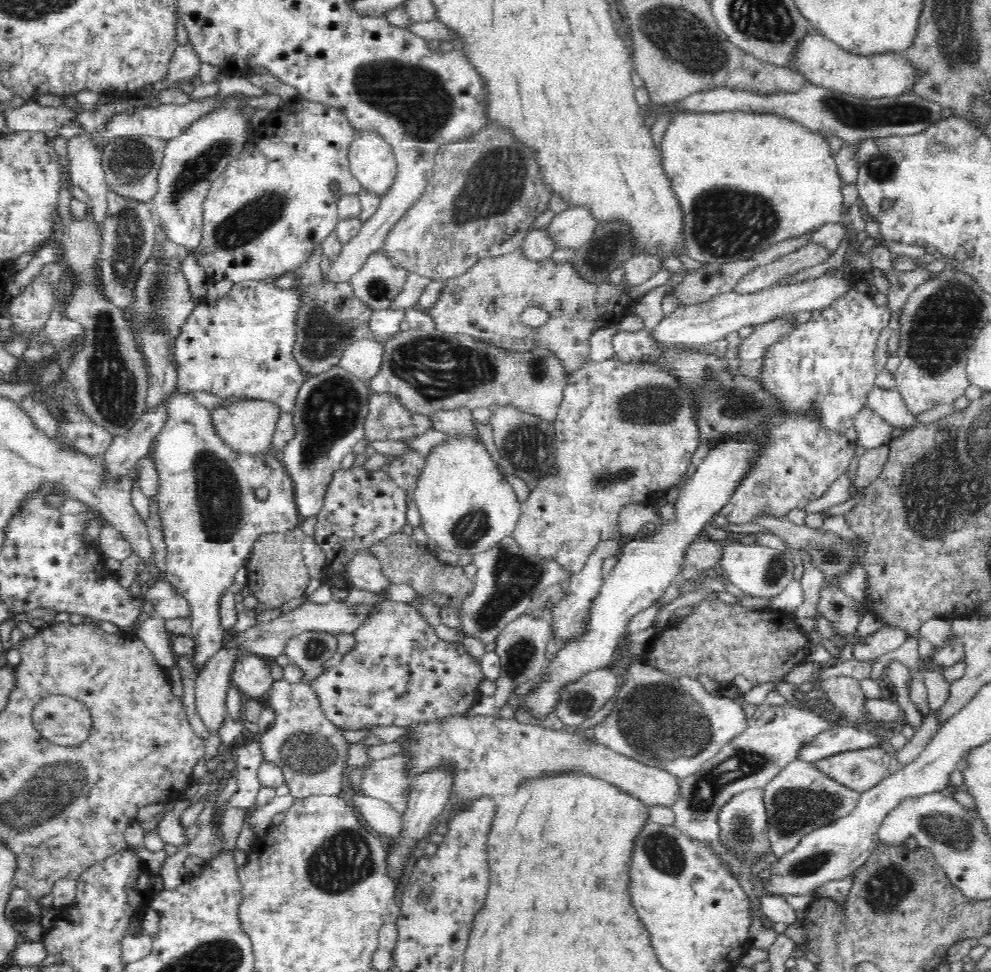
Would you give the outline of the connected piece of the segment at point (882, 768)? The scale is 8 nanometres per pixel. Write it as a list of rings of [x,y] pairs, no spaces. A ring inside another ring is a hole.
[[[879,747],[840,752],[815,763],[840,784],[863,793],[890,774],[890,761],[889,753]]]

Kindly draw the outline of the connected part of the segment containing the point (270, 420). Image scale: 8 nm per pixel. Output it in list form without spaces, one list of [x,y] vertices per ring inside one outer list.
[[[241,399],[227,408],[220,406],[212,409],[211,417],[216,433],[232,447],[232,450],[256,453],[270,450],[276,424],[282,412],[280,405],[270,400]]]

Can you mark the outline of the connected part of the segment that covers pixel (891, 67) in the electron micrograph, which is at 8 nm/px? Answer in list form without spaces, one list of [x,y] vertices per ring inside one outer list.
[[[813,31],[808,32],[791,50],[792,69],[814,86],[848,93],[865,99],[895,97],[912,91],[918,80],[918,69],[900,51],[863,55],[840,48],[834,42]]]

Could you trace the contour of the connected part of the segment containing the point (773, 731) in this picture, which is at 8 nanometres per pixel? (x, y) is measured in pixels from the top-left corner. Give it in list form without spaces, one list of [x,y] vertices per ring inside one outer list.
[[[796,703],[759,706],[743,734],[720,750],[717,755],[710,757],[708,762],[703,762],[695,773],[680,779],[679,802],[676,802],[672,808],[676,816],[675,827],[682,831],[682,834],[710,846],[713,852],[726,863],[729,873],[738,881],[754,906],[760,904],[756,898],[759,893],[754,889],[749,878],[754,866],[749,862],[737,862],[725,848],[721,848],[721,844],[717,842],[718,812],[734,793],[754,787],[764,789],[772,778],[780,774],[784,766],[800,759],[800,751],[809,743],[818,739],[820,734],[828,733],[843,723],[846,722],[841,718],[829,717],[810,706]]]

